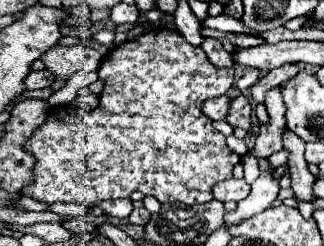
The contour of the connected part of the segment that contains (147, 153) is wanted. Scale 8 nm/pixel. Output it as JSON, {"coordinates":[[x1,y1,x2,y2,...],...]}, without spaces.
{"coordinates":[[157,27,157,29,151,29,131,41,125,41,123,45,115,47,113,51,113,57,111,53,101,61,101,67,99,67,99,79,105,83,101,95,99,95,99,107,93,109,93,111,83,111,79,107,72,107,71,105,59,105,59,107,53,107,49,111,49,119,45,125,41,125,33,135,31,139,25,143,25,147,35,155,37,159,37,165,35,165,35,181,25,187,21,193,27,195,27,197,33,197,37,201,43,201,43,203,55,203,55,201,65,201,65,203,81,203,85,207,93,207,105,199,119,199,119,197,129,197,133,191,141,191,145,195,153,195,159,199,159,203,173,203,173,201,179,201,179,203,187,203,187,205,197,205,197,203,207,203,213,199,211,195,211,187,219,181,225,181,225,179,231,179,233,177,233,167,235,163,239,161,239,155,233,153,227,143,225,143,225,135,221,135,219,131,213,129,211,125,211,119,205,117,201,113,201,105,205,99,211,99,211,97,219,97,219,95,225,95,227,89,233,85,233,77,235,77,235,69,233,67,215,67,207,55,203,53,201,47,193,47,191,43,185,41,185,37,179,33,179,31,173,31,173,29,167,29,167,27]]}

